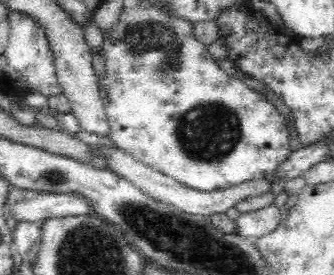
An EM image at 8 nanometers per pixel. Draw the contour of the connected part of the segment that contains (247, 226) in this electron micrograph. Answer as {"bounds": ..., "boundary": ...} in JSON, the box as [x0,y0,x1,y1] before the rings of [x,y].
{"bounds":[235,203,281,239],"boundary":[[[271,203],[239,217],[235,234],[250,239],[273,231],[281,221],[279,207]]]}

